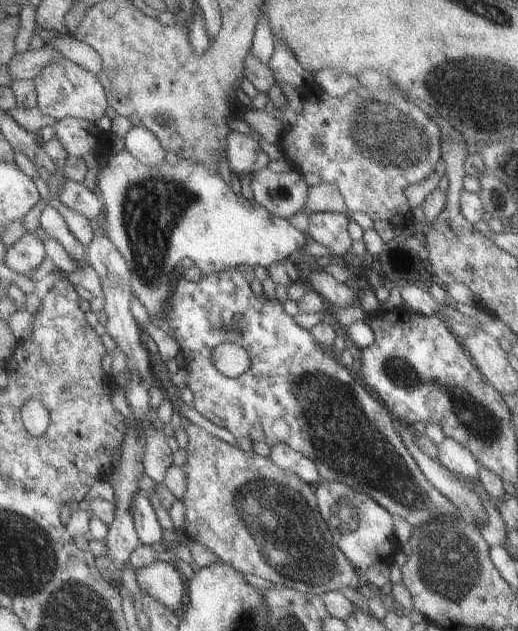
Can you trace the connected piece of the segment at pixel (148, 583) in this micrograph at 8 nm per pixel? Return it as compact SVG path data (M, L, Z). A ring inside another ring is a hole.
M159 559L149 563L146 567L135 570L137 587L167 609L179 607L185 580L177 568L169 562Z

